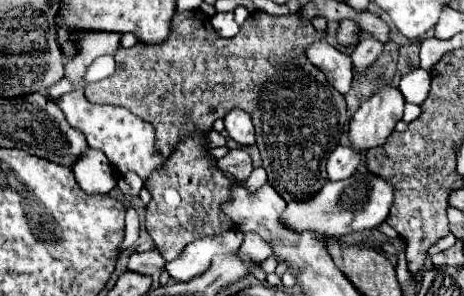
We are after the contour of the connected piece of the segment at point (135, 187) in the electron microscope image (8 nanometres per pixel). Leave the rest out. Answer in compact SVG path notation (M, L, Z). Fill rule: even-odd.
M134 172L121 175L119 177L117 187L127 197L138 196L141 189L144 187L144 182Z

